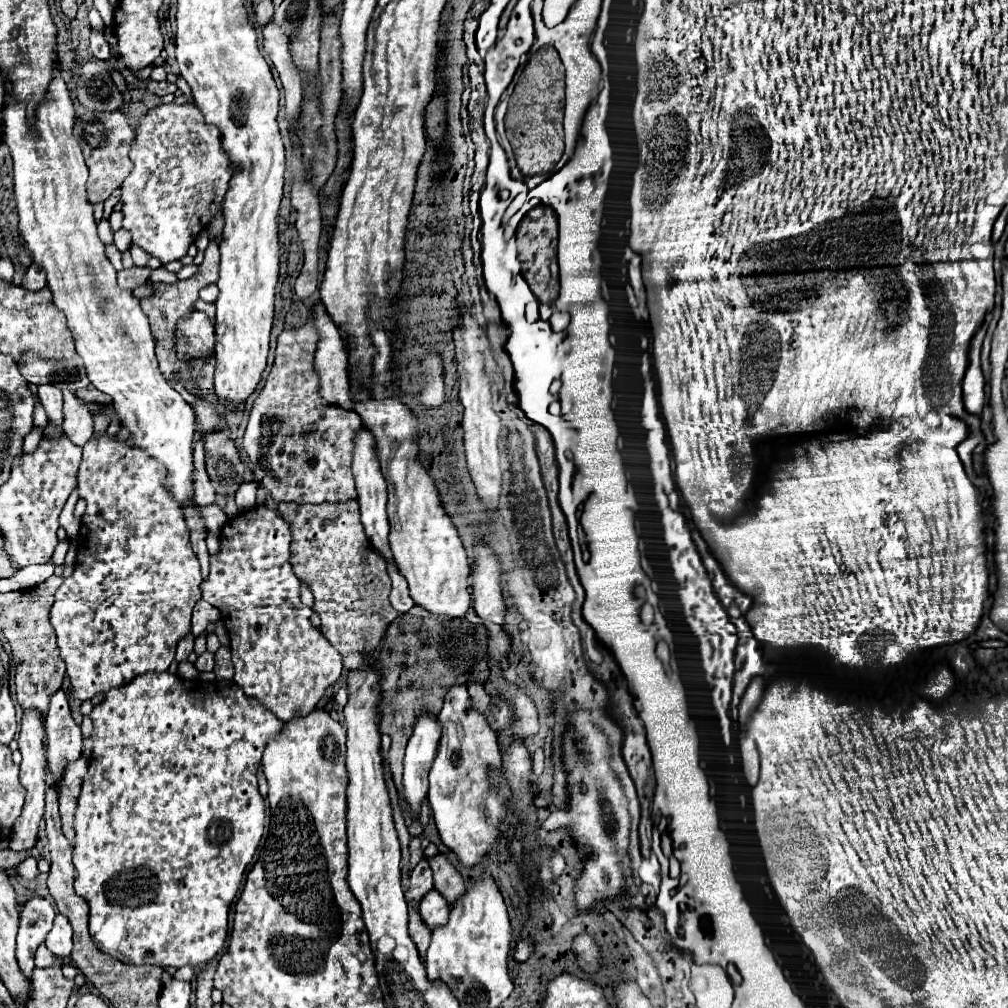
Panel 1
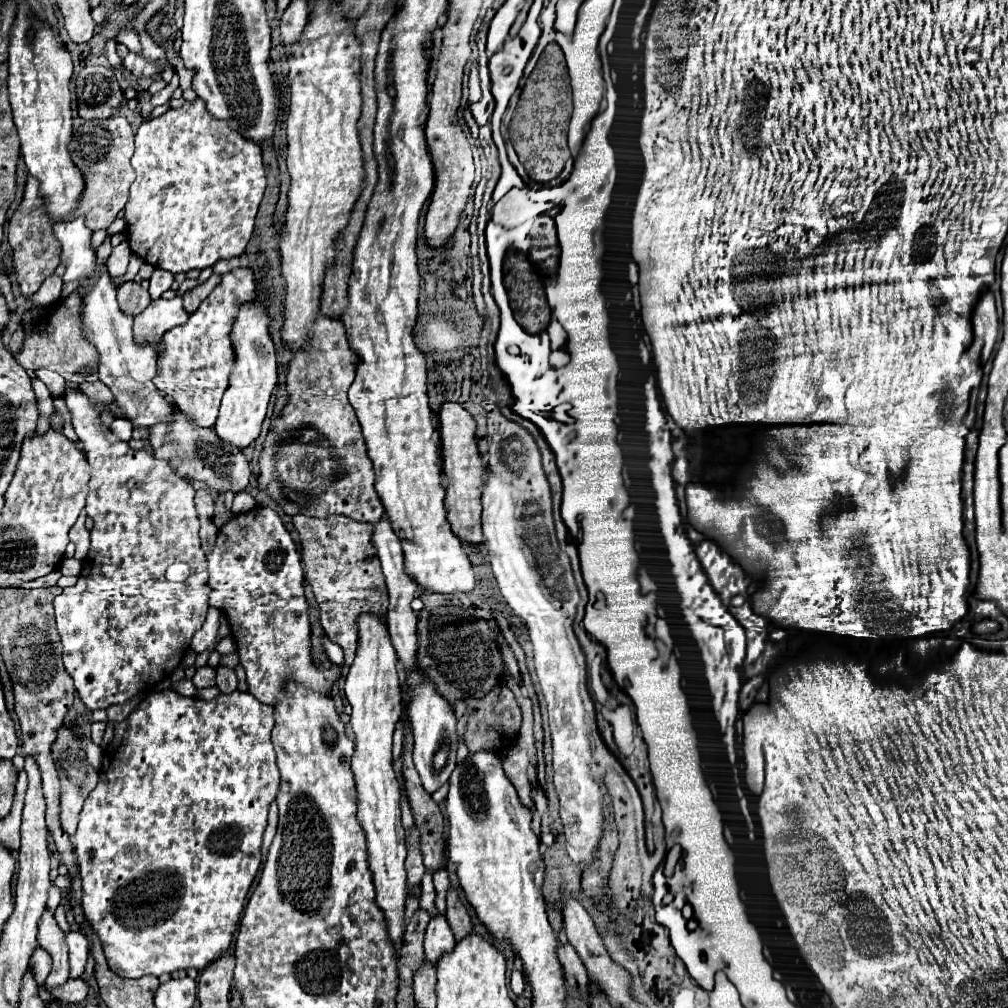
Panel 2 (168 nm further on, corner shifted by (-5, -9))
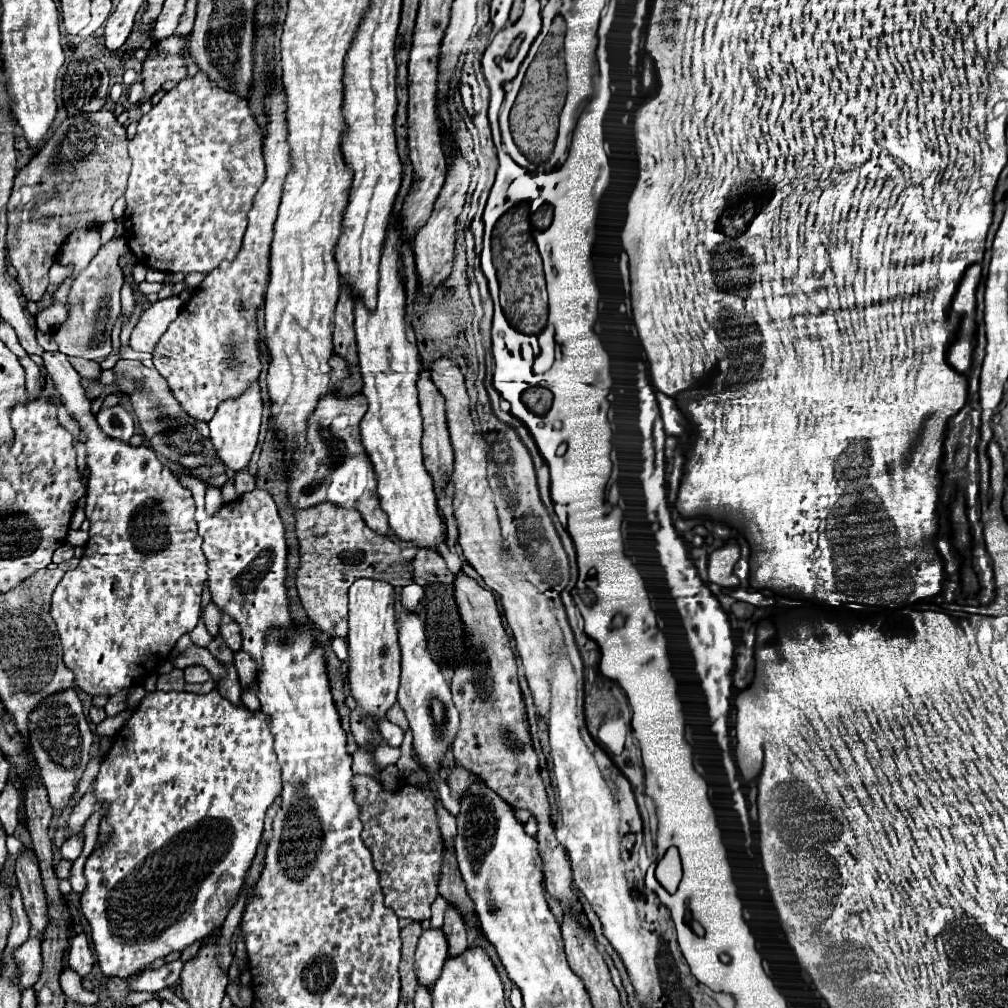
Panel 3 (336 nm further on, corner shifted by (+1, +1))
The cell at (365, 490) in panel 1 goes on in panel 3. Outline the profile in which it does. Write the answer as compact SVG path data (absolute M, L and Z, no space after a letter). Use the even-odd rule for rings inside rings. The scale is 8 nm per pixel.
M399 590L395 594L395 612L397 612L397 626L399 626L399 644L401 644L401 686L399 686L399 704L407 714L409 726L413 730L413 744L415 750L423 762L423 768L433 774L437 782L437 792L441 796L443 806L451 812L451 816L459 816L459 800L453 800L449 786L445 780L439 776L439 764L449 746L453 744L453 738L457 734L459 726L459 714L457 708L453 706L449 684L445 682L439 666L433 662L431 654L427 652L427 642L425 642L425 624L417 614L401 614L401 604L399 604ZM437 698L445 706L445 716L443 716L443 726L441 732L437 732L437 724L431 714L431 700Z

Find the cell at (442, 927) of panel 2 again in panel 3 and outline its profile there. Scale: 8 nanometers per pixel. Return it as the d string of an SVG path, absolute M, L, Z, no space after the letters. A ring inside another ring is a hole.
M425 930L419 938L415 952L415 974L421 986L433 988L437 976L441 976L443 964L447 960L447 940L441 930Z

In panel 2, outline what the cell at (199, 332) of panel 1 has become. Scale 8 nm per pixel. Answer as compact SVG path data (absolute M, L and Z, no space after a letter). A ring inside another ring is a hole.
M238 268L223 274L215 290L201 302L201 306L191 314L183 326L165 332L165 350L159 356L159 376L155 376L155 386L197 426L213 426L221 396L227 388L233 348L229 342L229 332L237 314L237 304L251 300L255 290L255 278L251 268Z

